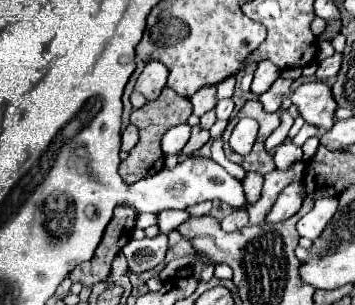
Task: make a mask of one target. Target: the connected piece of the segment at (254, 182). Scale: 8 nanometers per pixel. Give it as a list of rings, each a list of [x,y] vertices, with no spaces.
[[[247,174],[243,180],[243,188],[245,188],[245,196],[249,204],[255,204],[261,196],[261,186],[263,186],[263,176],[259,174]]]

